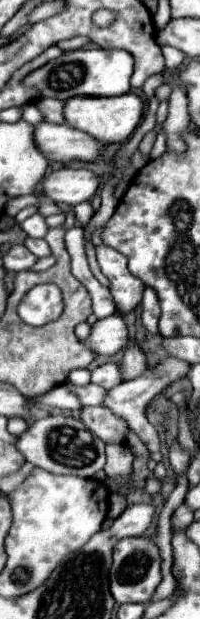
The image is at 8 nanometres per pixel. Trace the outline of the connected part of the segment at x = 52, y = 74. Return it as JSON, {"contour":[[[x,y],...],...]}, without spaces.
{"contour":[[[77,49],[65,51],[61,57],[51,59],[45,67],[29,73],[21,83],[25,87],[35,87],[39,97],[51,97],[59,101],[67,101],[77,95],[87,97],[117,97],[125,95],[129,87],[129,77],[133,73],[133,57],[127,51],[109,51],[109,49]]]}

